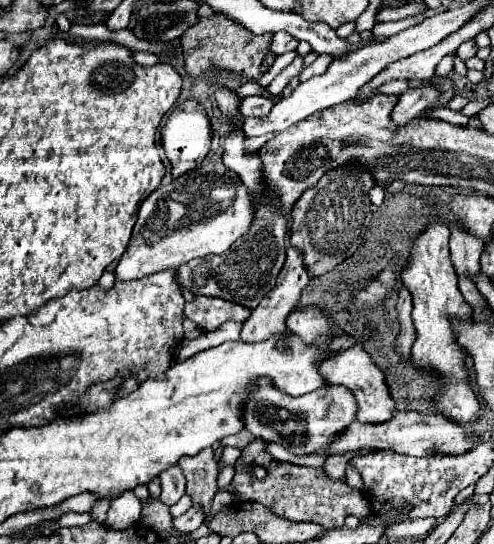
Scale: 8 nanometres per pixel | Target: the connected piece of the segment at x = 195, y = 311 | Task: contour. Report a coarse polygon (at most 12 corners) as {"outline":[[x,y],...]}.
{"outline":[[196,296],[184,316],[204,332],[250,316],[240,304]]}

